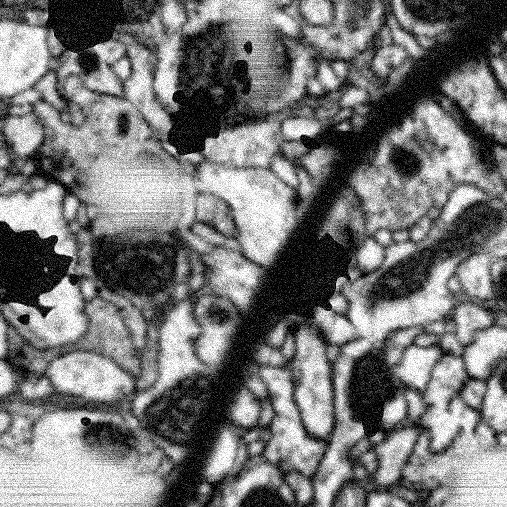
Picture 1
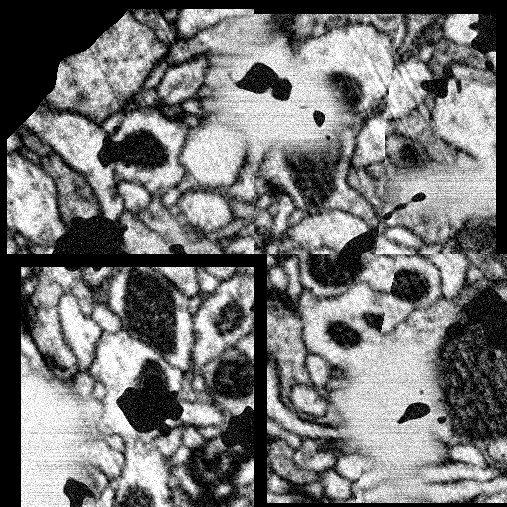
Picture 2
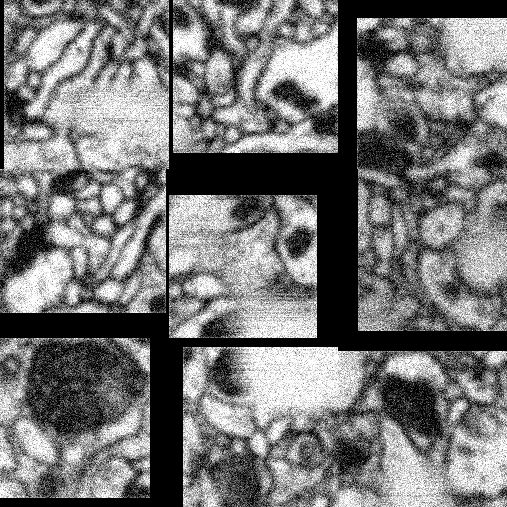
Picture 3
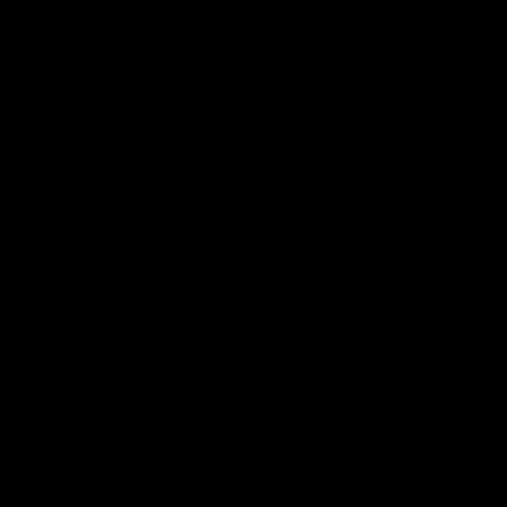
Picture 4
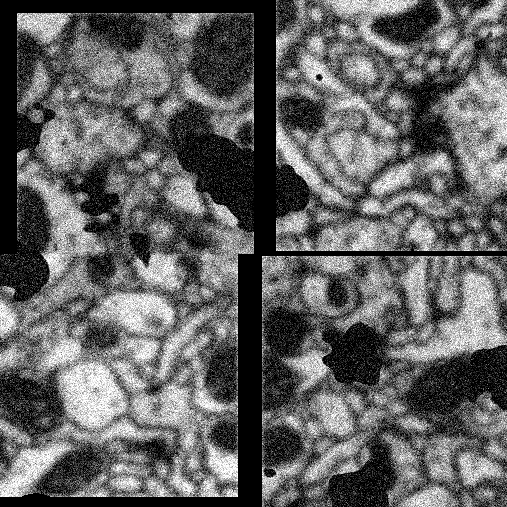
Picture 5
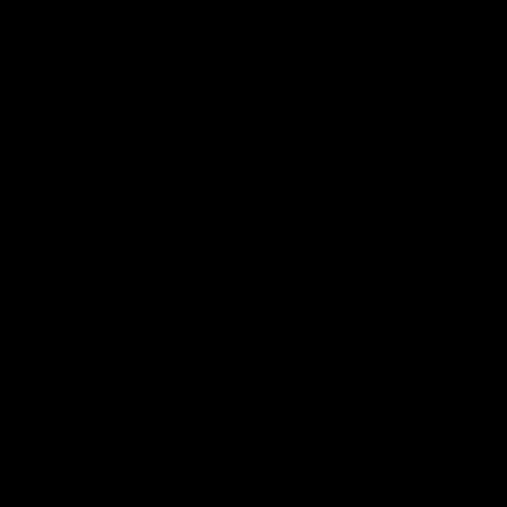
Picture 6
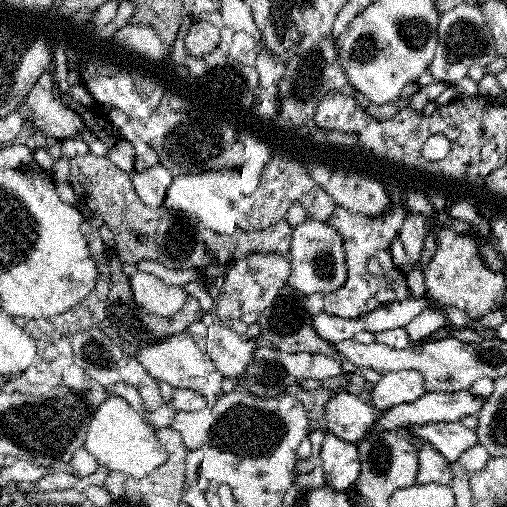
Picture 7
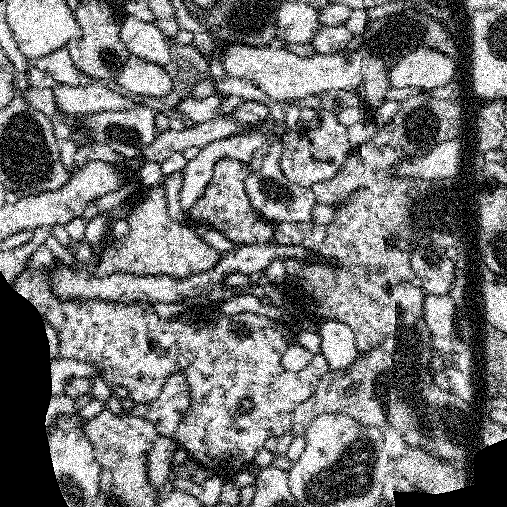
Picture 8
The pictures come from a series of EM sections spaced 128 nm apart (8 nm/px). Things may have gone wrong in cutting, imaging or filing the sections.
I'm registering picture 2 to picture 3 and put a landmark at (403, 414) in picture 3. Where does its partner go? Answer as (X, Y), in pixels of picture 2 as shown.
(338, 158)

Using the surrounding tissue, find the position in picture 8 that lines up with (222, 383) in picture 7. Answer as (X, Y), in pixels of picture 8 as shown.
(291, 45)

